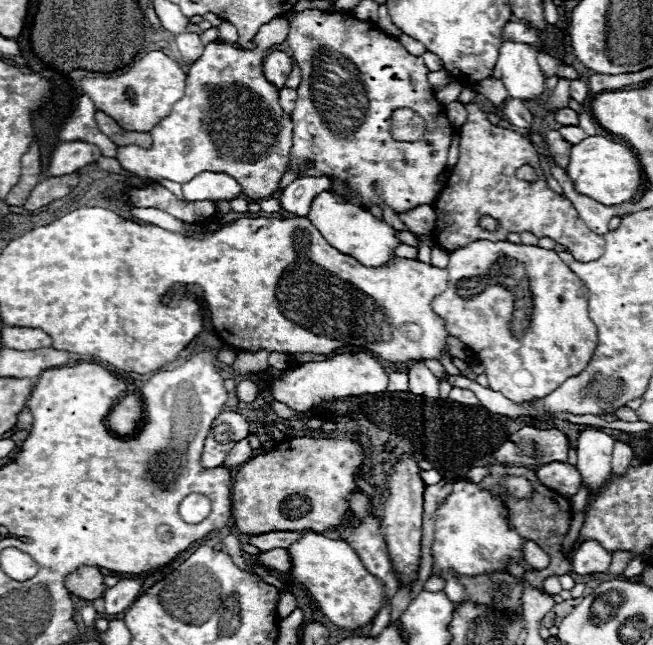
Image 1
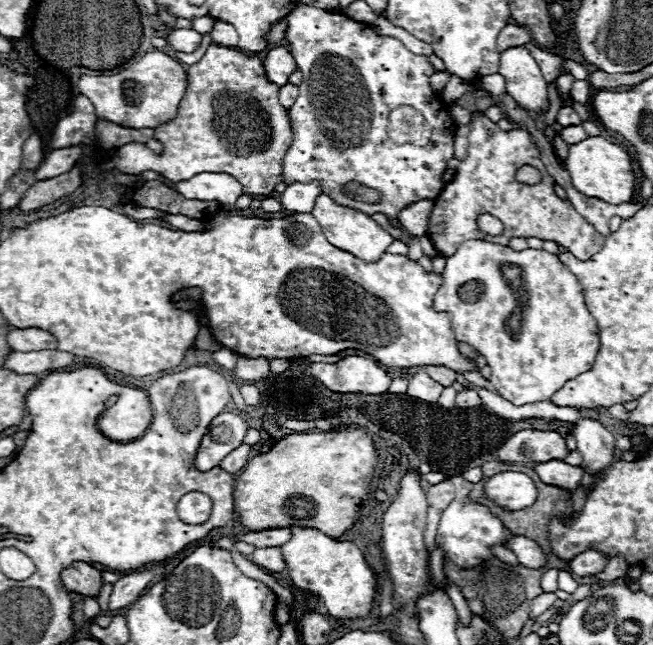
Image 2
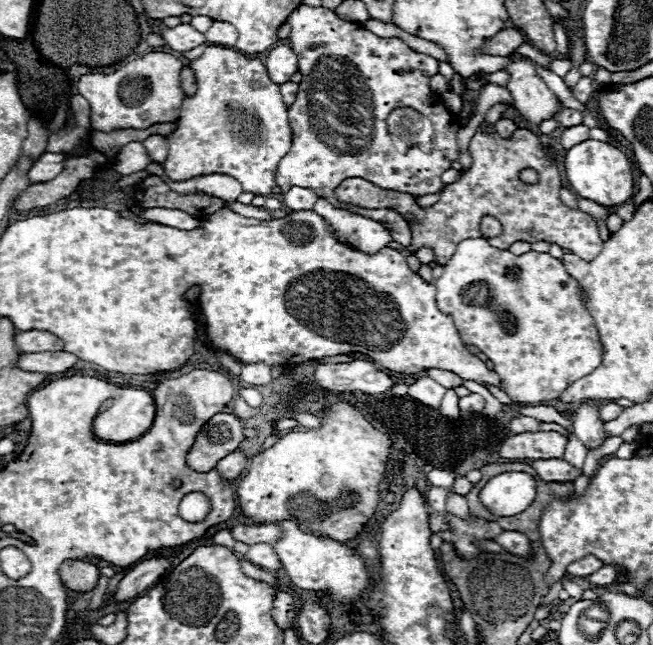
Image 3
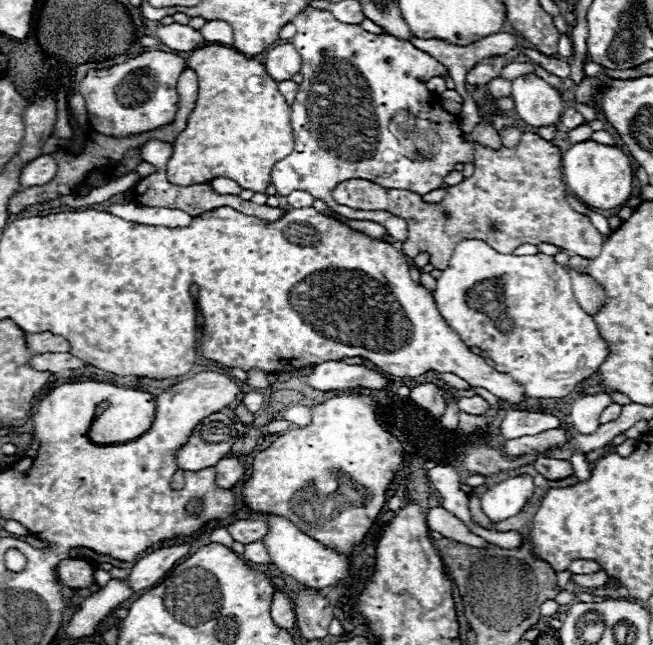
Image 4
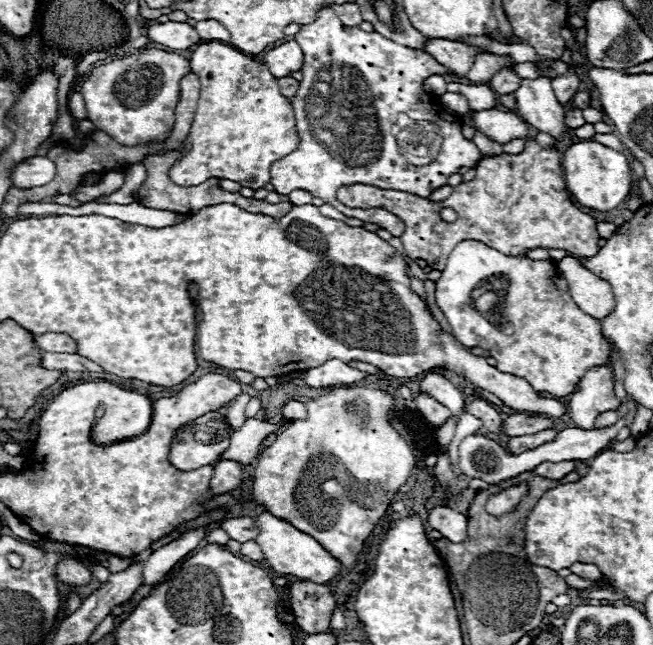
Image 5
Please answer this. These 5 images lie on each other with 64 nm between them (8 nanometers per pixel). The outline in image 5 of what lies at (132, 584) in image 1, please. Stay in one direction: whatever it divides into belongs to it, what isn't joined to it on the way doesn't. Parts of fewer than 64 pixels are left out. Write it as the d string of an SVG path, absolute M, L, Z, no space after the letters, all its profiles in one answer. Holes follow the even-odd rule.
M192 528L180 534L180 538L172 540L170 544L154 550L148 556L148 560L142 562L142 584L158 584L178 560L182 560L188 552L192 552L198 546L204 534L204 528Z

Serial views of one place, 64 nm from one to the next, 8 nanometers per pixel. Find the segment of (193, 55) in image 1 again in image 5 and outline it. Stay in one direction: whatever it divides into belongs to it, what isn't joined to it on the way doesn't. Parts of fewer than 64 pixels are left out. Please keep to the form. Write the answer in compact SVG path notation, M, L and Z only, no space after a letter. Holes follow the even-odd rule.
M166 22L166 24L154 24L148 28L148 38L152 42L164 44L172 50L188 50L190 46L200 42L198 32L186 24L186 22Z

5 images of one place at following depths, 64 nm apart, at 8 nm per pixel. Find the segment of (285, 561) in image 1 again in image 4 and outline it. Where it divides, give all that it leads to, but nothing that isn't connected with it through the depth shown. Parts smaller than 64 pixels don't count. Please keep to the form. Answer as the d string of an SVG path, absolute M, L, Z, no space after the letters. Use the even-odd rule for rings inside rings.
M252 542L252 544L246 544L246 550L244 550L244 558L252 564L270 564L272 558L268 554L268 550L264 548L262 542Z

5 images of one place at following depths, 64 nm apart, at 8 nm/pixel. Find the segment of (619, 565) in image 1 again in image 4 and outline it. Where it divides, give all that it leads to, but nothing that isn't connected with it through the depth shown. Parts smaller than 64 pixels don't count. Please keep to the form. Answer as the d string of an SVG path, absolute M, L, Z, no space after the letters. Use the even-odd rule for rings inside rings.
M604 570L596 572L596 574L582 574L582 576L572 574L572 582L578 586L584 586L584 588L600 588L600 586L608 584L608 580L610 580L610 576Z

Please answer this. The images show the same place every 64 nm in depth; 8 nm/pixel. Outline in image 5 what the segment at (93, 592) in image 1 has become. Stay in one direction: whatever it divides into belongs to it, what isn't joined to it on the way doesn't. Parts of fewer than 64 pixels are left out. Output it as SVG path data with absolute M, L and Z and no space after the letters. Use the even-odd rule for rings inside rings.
M64 558L56 564L56 578L70 586L86 586L92 580L88 566L76 558Z

